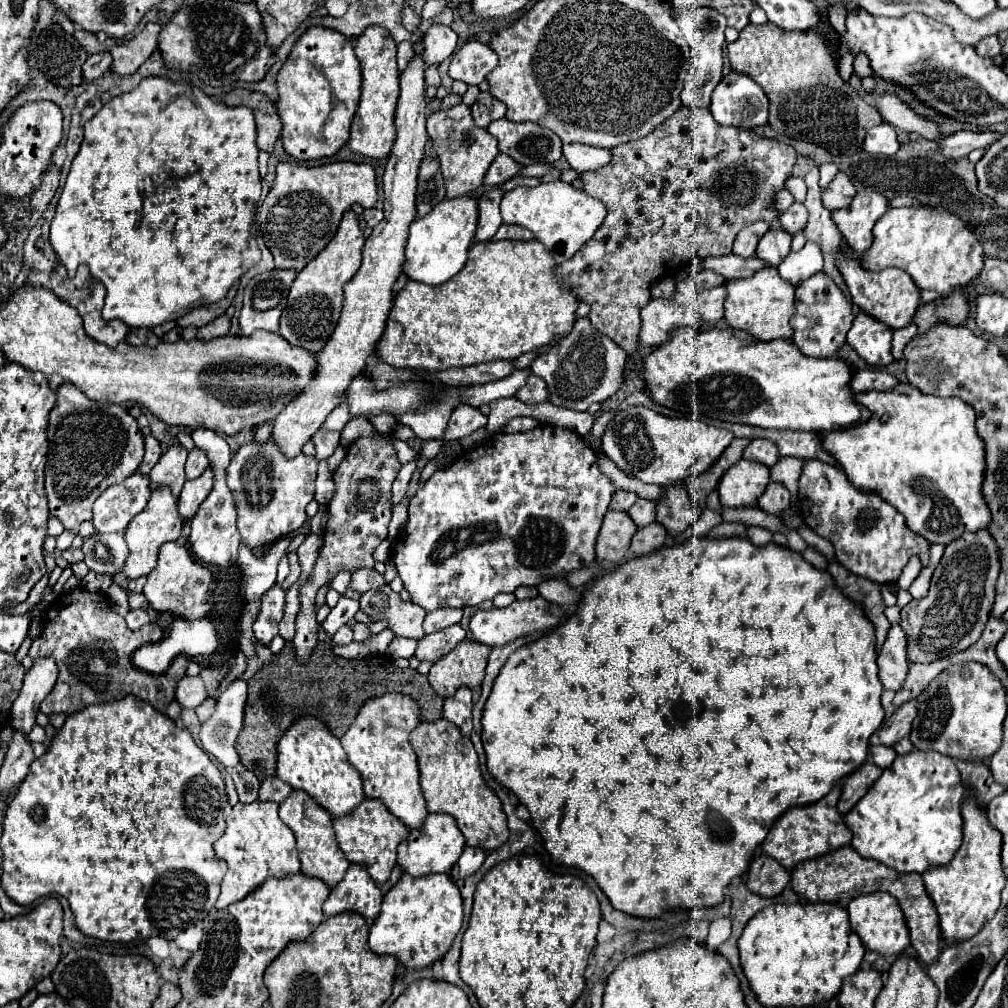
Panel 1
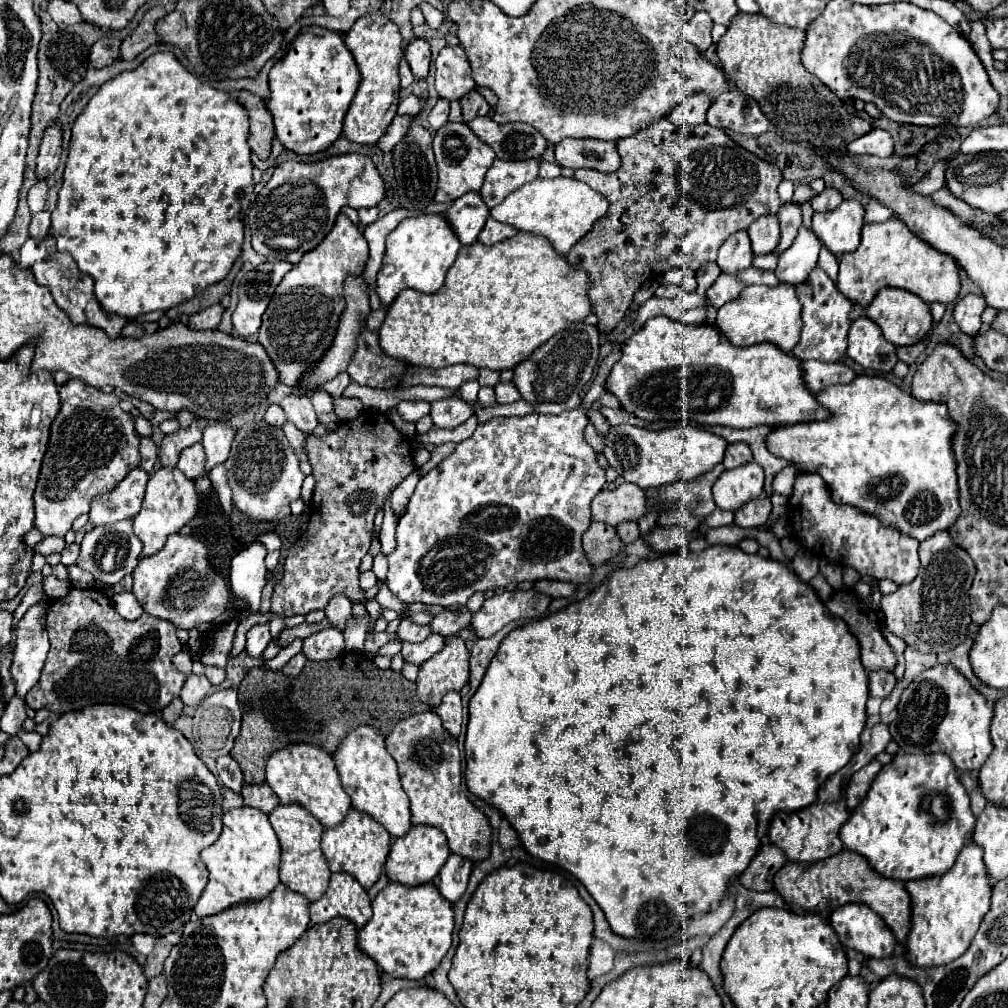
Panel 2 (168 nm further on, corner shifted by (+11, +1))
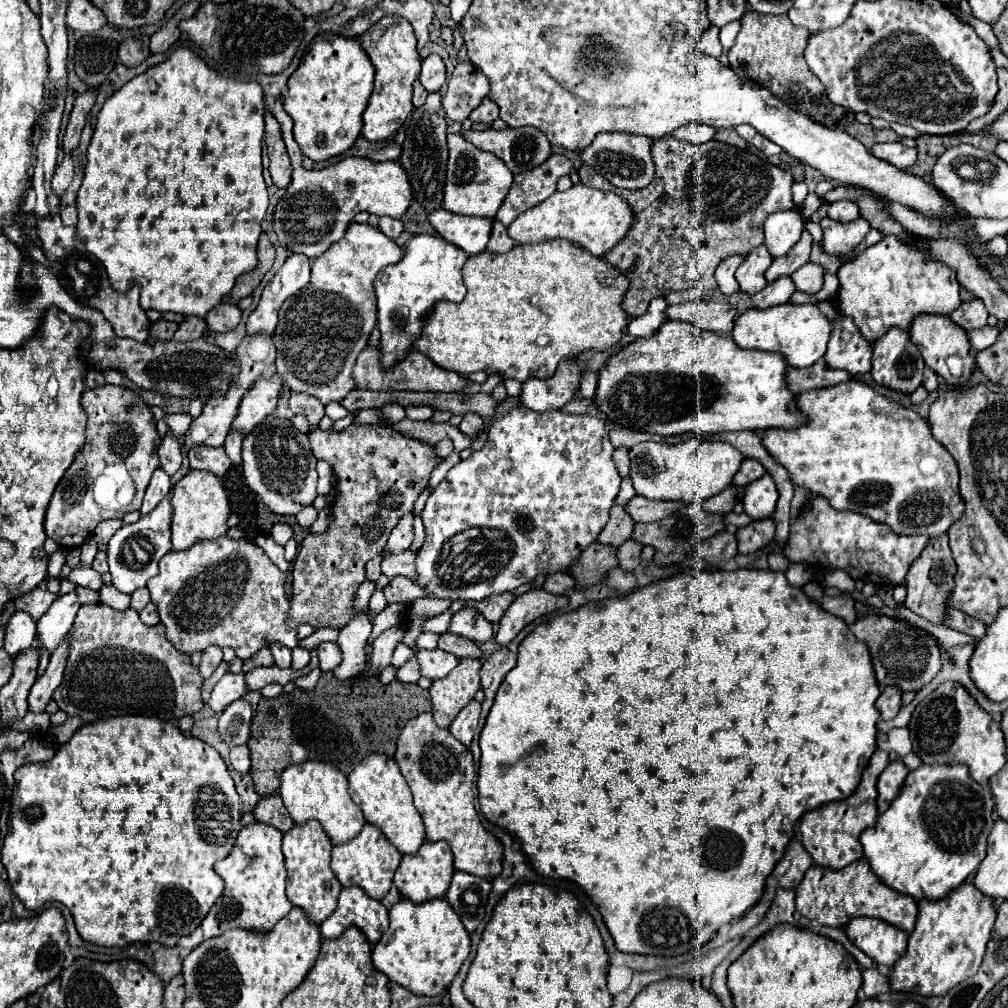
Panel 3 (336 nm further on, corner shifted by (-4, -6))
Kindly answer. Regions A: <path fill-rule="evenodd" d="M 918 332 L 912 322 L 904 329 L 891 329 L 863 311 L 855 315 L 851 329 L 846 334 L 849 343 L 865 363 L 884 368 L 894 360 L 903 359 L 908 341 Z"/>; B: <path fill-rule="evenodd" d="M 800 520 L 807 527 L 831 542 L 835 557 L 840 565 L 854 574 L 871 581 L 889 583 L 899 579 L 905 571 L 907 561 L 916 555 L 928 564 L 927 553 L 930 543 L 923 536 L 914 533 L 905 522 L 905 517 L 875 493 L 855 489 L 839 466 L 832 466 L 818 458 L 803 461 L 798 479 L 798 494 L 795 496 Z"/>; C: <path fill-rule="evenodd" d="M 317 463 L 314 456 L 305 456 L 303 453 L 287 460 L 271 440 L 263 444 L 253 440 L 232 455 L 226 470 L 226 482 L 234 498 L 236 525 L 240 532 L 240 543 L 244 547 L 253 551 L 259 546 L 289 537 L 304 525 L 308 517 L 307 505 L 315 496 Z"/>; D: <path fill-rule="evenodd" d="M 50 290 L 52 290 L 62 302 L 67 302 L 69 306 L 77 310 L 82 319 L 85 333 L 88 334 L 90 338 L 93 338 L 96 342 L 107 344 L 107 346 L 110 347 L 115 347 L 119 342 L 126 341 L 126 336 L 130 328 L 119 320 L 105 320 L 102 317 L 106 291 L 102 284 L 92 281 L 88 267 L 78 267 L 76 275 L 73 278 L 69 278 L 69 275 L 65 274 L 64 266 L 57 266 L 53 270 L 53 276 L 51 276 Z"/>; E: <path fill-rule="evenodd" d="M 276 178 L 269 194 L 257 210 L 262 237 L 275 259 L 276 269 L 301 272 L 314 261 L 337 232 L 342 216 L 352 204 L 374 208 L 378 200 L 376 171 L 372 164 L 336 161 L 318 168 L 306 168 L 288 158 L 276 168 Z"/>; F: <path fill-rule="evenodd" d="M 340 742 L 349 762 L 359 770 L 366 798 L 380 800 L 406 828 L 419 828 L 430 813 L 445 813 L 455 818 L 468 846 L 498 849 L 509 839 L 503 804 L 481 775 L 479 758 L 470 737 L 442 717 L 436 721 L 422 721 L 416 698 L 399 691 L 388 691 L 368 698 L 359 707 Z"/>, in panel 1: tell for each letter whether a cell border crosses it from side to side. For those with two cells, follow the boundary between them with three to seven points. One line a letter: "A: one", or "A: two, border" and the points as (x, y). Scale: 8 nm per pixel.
A: two, border (892, 329), (890, 353), (894, 359)
B: one
C: one
D: one
E: one
F: two, border (421, 720), (410, 733), (409, 741), (416, 755), (420, 789), (429, 813)

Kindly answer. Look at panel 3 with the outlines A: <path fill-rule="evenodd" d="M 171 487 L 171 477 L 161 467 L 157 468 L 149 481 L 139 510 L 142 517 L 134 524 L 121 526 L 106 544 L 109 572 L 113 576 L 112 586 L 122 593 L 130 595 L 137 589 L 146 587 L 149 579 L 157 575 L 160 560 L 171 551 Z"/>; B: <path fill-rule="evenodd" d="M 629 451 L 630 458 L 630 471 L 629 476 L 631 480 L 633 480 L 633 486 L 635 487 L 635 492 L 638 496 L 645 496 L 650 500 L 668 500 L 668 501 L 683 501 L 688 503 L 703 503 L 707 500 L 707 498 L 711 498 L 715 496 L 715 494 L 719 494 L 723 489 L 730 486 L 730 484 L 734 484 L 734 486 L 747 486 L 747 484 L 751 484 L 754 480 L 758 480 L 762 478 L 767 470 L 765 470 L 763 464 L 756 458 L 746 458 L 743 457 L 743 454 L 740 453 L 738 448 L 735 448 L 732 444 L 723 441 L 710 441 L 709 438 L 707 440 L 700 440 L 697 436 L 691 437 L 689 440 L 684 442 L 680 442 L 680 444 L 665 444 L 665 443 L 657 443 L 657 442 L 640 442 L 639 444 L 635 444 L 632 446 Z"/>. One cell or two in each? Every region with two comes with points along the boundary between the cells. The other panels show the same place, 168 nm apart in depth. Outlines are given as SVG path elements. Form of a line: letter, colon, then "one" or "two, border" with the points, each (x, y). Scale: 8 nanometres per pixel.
A: two, border (168, 493), (149, 514), (142, 517)
B: two, border (744, 457), (732, 477), (732, 483)

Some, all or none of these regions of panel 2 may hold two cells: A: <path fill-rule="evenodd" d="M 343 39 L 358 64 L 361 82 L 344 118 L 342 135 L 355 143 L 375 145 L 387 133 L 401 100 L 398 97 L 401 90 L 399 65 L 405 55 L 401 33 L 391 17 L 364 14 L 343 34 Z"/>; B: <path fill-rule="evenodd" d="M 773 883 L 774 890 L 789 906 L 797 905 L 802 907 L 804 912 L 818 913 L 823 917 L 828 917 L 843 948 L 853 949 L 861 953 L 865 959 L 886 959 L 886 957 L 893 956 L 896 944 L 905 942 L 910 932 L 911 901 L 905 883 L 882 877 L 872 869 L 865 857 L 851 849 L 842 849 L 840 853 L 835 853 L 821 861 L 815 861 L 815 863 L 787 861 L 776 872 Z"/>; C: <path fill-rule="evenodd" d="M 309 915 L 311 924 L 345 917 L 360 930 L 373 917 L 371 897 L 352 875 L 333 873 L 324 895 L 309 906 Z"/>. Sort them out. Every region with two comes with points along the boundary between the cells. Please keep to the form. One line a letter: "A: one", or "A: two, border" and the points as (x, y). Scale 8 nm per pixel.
A: one
B: two, border (828, 917), (841, 904), (851, 902), (866, 904), (881, 918), (898, 942)
C: one

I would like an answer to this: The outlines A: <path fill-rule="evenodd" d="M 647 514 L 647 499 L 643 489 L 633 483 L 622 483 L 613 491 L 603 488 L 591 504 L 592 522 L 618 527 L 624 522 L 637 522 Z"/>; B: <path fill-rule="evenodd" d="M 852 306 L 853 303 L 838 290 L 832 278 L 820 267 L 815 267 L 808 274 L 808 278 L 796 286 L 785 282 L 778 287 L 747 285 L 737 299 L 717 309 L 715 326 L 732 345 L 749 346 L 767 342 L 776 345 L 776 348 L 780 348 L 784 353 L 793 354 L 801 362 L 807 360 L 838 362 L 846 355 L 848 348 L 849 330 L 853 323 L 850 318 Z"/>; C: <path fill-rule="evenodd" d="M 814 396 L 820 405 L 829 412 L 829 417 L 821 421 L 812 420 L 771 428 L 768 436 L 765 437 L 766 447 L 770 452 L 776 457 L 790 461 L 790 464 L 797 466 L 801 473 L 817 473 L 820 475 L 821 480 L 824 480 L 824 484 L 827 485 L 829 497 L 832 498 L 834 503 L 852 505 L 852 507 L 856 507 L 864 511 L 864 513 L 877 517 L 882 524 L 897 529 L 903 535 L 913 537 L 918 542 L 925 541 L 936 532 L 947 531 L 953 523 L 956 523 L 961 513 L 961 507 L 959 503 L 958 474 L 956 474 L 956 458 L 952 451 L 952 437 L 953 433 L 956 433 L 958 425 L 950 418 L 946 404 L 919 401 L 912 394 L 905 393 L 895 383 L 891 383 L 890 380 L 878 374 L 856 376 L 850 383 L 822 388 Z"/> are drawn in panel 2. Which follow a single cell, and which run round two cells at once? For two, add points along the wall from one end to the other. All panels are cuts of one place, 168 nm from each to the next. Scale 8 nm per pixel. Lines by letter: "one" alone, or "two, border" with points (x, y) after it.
A: one
B: two, border (795, 286), (795, 294), (801, 305), (802, 327), (799, 340), (791, 353)
C: one

